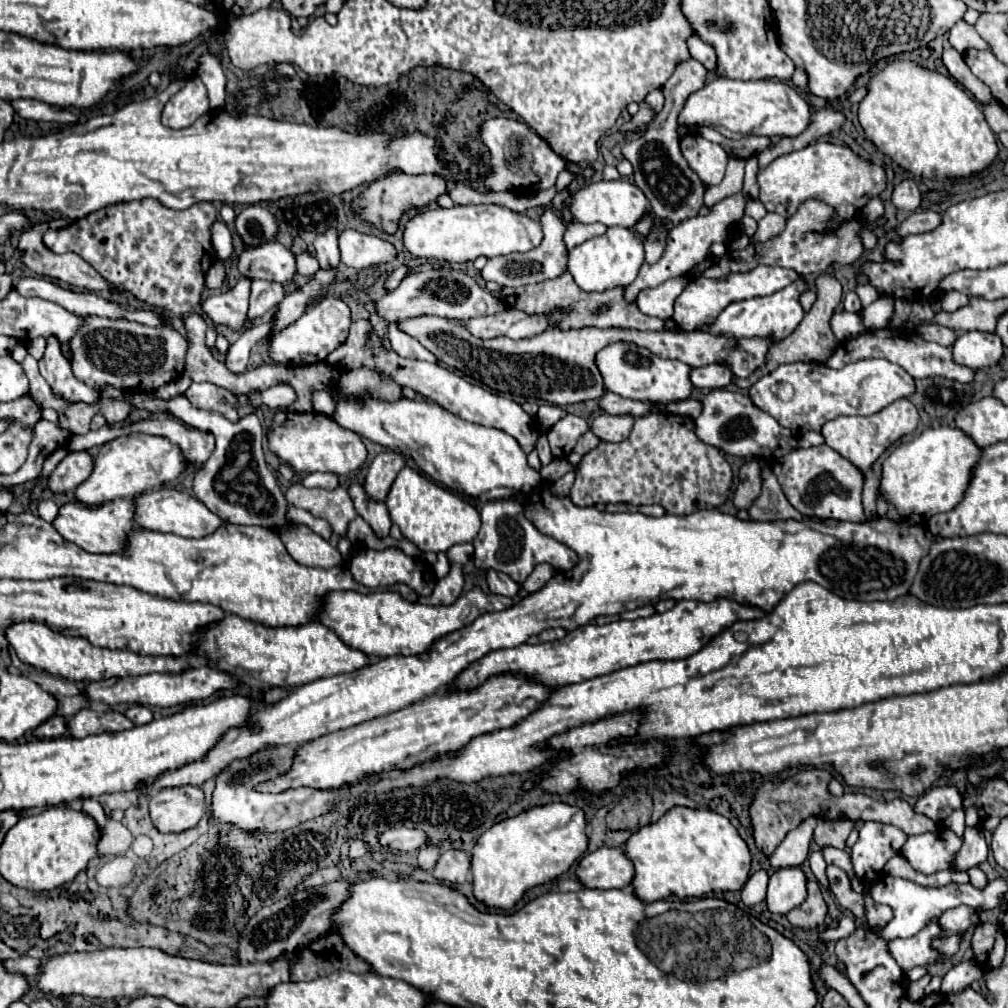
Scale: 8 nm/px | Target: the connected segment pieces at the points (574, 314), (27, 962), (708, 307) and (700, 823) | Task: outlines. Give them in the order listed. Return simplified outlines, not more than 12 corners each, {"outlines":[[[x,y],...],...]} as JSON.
{"outlines":[[[565,272],[499,300],[559,330],[661,330],[625,288],[585,292]],[[21,956],[5,960],[5,968],[21,972],[29,980],[41,972],[45,960]],[[759,264],[723,280],[699,276],[675,300],[681,330],[711,324],[731,302],[793,284],[789,268]],[[673,806],[625,842],[645,904],[741,890],[725,816]]]}

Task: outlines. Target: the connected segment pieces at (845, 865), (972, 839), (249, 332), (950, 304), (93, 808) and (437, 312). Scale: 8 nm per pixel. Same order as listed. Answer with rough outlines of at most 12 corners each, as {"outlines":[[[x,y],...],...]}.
{"outlines":[[[823,848],[823,858],[827,864],[843,868],[853,876],[853,866],[845,850]],[[965,826],[963,846],[953,858],[955,872],[985,862],[989,848],[981,828]],[[271,316],[246,329],[230,346],[226,367],[246,371],[251,348],[266,337],[272,328]],[[945,292],[941,306],[945,312],[963,308],[969,298],[961,292]],[[95,798],[83,800],[83,812],[103,832],[107,816]],[[411,272],[377,302],[383,320],[467,320],[505,306],[471,276]]]}

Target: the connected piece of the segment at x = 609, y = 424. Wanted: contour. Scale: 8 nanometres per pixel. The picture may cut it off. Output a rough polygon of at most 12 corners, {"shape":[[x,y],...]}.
{"shape":[[599,414],[591,430],[605,442],[629,438],[635,416]]}

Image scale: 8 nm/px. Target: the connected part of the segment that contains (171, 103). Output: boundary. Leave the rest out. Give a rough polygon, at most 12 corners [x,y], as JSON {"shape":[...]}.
{"shape":[[187,80],[166,103],[161,121],[187,128],[211,108],[205,84]]}

